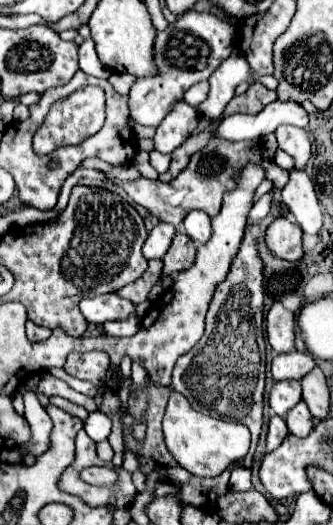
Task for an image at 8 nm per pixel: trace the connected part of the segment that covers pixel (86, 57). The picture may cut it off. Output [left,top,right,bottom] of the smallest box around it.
[78,26,112,78]

